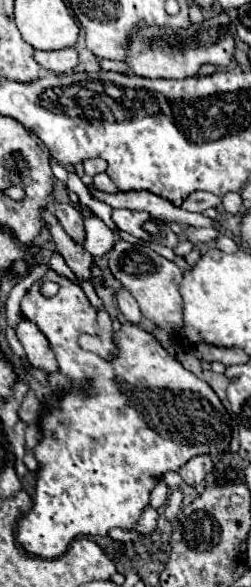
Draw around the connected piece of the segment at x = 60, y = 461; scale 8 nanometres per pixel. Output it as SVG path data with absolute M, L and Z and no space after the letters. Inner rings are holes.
M49 269L39 281L31 285L21 301L23 317L37 323L43 335L49 339L51 349L57 355L59 369L69 379L87 383L91 381L89 393L69 391L57 399L55 405L47 405L41 417L43 439L35 447L35 457L39 461L37 489L33 507L17 523L17 543L19 547L43 559L61 557L69 543L79 535L107 535L109 529L133 527L145 505L149 505L149 493L159 483L165 471L177 471L191 457L207 453L223 453L231 443L231 417L217 393L191 371L187 371L175 357L171 357L161 343L139 325L125 323L119 333L115 333L115 353L113 361L105 361L99 355L79 347L77 337L81 333L97 335L97 311L91 307L83 289L71 283L67 277L59 277ZM45 281L59 283L59 293L45 297L41 285Z

